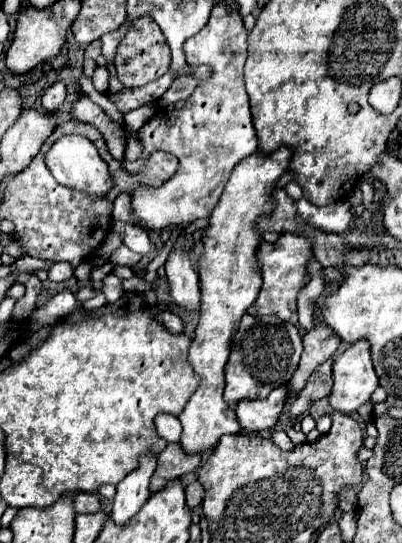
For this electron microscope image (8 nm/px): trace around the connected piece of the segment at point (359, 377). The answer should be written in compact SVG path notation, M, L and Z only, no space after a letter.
M357 341L333 363L333 389L329 403L335 411L349 415L365 405L377 387L379 379L371 363L369 343Z

